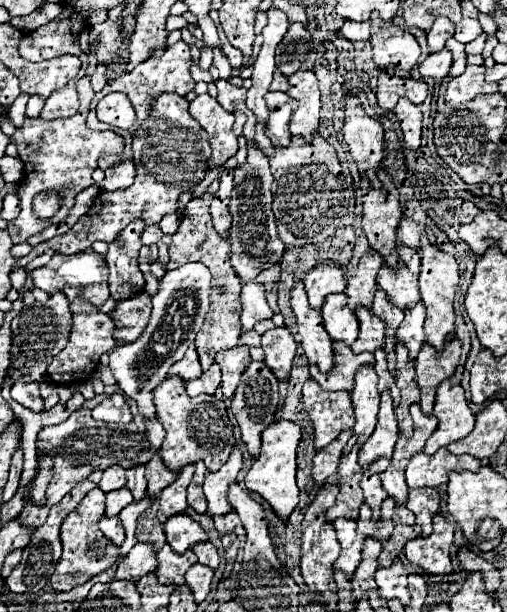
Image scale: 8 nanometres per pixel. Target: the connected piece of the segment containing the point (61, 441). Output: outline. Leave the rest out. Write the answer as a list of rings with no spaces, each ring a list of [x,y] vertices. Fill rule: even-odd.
[[[95,396],[91,400],[85,400],[85,404],[75,410],[65,422],[57,424],[57,426],[45,426],[39,436],[37,436],[37,450],[41,452],[51,452],[51,458],[55,462],[53,468],[53,480],[51,480],[51,488],[47,490],[47,504],[45,506],[35,506],[33,500],[27,500],[19,520],[23,520],[23,524],[31,524],[35,528],[39,528],[47,514],[49,508],[57,502],[61,502],[61,498],[75,488],[75,484],[79,484],[81,480],[85,480],[91,472],[95,470],[105,470],[109,466],[123,466],[123,468],[133,468],[139,464],[147,464],[161,448],[161,442],[165,438],[165,428],[159,422],[157,416],[153,418],[145,418],[137,412],[135,400],[129,400],[131,412],[133,412],[133,420],[129,424],[111,424],[111,422],[99,422],[93,420],[91,410],[103,400],[101,396]]]

